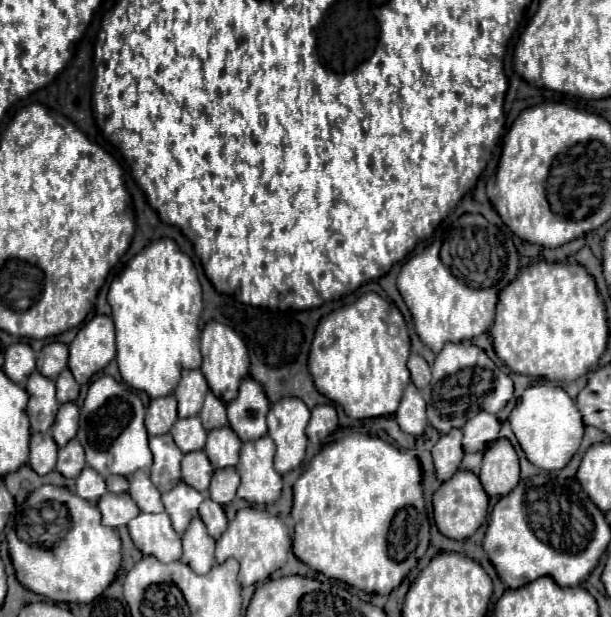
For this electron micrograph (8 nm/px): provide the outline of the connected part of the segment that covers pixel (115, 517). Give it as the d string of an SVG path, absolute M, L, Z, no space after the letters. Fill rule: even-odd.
M105 493L105 497L101 497L97 505L103 515L103 525L109 527L127 525L133 517L139 515L139 509L137 505L133 505L129 493Z

